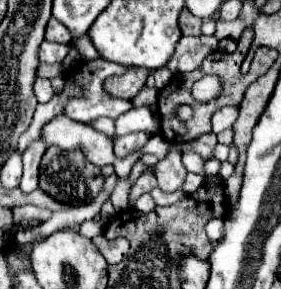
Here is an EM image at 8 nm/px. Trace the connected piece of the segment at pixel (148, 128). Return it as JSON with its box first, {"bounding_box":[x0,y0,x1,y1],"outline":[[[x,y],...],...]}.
{"bounding_box":[116,106,160,136],"outline":[[[148,106],[142,108],[132,108],[128,112],[116,119],[116,135],[122,136],[134,132],[148,132],[152,136],[156,136],[160,132],[158,122],[154,120],[152,112]]]}

